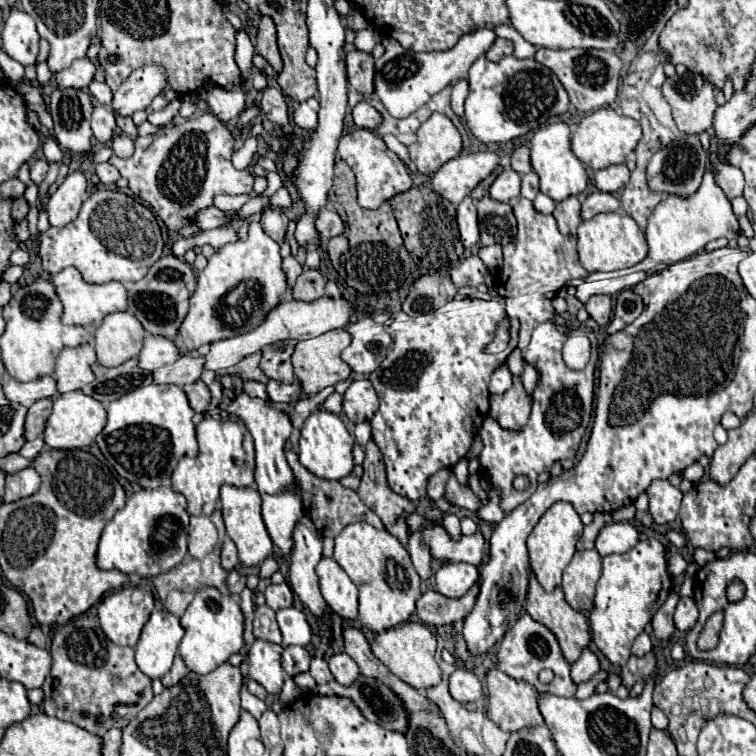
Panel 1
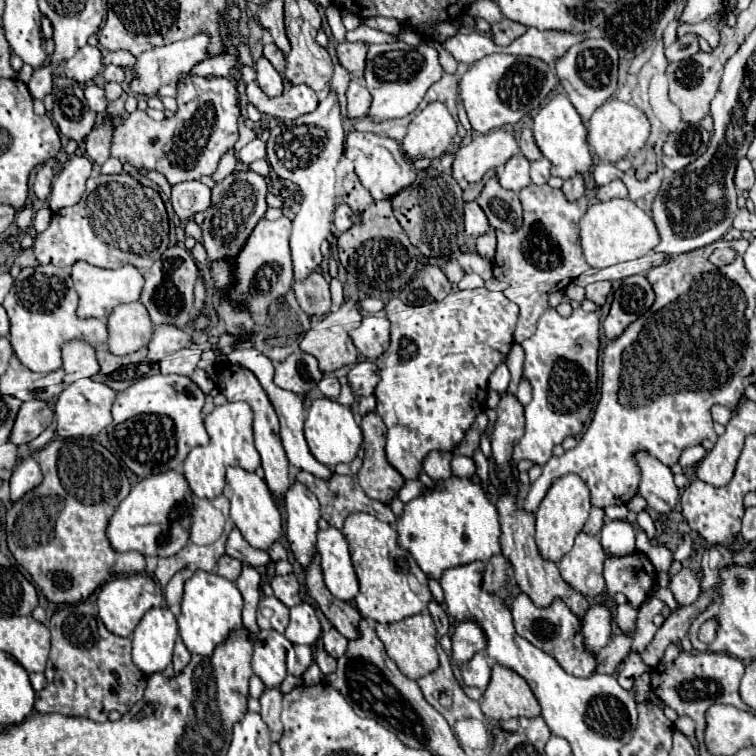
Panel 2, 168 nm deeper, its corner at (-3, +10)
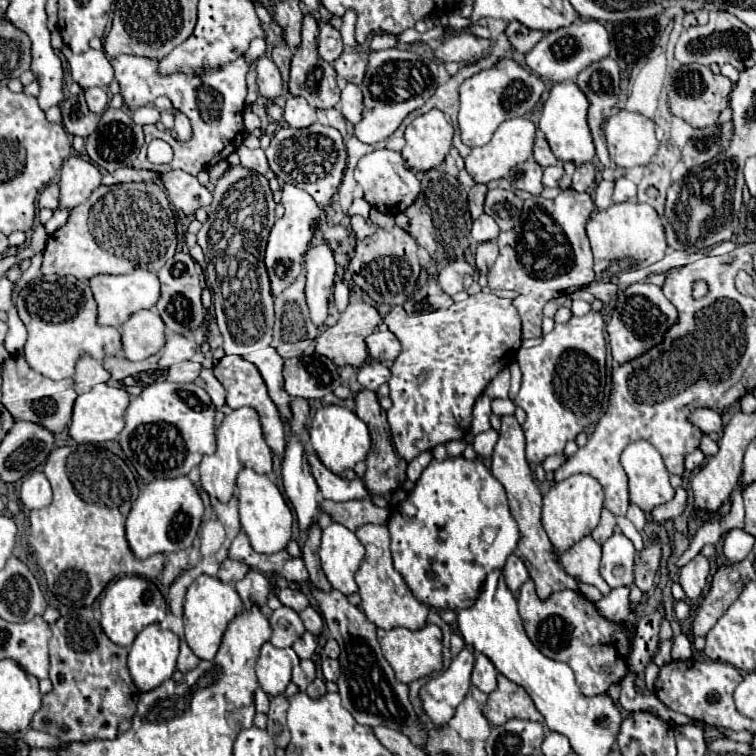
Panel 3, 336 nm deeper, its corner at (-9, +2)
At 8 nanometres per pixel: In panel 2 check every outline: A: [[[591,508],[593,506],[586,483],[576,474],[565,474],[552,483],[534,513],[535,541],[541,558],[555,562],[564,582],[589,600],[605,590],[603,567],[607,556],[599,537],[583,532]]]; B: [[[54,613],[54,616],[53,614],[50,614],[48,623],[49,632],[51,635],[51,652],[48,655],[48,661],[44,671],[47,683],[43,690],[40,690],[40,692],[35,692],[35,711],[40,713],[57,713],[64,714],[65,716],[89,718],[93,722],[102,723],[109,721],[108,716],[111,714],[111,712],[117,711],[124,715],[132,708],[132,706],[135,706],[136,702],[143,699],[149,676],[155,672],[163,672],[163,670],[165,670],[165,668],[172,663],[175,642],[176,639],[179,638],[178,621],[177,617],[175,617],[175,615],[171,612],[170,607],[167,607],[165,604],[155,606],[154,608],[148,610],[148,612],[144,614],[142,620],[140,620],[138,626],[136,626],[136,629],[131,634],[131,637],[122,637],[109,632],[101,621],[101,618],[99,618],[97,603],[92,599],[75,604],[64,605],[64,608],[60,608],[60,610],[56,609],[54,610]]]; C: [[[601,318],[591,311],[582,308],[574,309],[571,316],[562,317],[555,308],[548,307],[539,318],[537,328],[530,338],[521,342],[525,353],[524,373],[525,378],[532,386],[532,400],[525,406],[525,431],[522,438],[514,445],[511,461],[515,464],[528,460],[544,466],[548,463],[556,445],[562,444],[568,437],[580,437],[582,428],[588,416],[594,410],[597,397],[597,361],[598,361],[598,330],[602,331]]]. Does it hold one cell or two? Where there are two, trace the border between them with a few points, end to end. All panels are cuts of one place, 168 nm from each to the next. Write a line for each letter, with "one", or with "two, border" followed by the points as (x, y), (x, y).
A: two, border (582, 532), (575, 537), (573, 545), (557, 565)
B: two, border (131, 637), (131, 659), (148, 676)
C: one

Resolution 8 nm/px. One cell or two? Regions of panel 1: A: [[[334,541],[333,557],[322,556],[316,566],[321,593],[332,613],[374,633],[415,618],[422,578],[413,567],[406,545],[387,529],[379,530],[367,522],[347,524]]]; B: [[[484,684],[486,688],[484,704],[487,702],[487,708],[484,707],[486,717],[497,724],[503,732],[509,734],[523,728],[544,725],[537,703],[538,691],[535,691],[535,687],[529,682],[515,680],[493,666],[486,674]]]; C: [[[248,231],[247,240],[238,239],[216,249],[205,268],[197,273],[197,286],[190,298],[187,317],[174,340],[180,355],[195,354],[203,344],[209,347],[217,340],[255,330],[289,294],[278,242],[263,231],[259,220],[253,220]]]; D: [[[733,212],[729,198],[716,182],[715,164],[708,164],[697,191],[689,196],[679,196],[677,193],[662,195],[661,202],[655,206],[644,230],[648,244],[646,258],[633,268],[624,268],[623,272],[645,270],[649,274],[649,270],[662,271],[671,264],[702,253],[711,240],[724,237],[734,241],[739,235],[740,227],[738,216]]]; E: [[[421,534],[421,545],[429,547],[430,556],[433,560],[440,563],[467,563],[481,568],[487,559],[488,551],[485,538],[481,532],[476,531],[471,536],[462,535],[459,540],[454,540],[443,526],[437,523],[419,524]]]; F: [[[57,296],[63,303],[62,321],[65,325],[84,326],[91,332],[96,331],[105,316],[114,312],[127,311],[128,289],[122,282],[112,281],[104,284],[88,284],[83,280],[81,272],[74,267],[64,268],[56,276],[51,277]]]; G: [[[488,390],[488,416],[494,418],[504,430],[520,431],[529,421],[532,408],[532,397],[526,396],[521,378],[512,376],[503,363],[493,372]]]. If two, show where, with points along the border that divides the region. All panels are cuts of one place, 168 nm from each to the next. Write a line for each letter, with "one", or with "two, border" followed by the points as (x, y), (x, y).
A: two, border (332, 557), (348, 575), (357, 589), (358, 607), (356, 621)
B: one
C: one
D: one
E: one
F: one
G: two, border (513, 376), (510, 386), (505, 391), (490, 395)

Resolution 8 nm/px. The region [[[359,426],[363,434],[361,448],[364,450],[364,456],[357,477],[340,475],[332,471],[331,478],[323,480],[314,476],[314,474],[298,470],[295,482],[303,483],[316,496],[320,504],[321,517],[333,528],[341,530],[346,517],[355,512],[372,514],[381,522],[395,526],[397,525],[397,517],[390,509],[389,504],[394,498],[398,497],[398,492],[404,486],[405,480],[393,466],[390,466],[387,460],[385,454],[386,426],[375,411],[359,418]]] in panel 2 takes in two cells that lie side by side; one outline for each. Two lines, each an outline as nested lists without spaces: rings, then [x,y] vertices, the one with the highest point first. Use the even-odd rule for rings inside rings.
[[[375,411],[359,418],[364,450],[361,467],[357,472],[360,487],[368,498],[389,505],[404,486],[405,480],[390,466],[385,454],[386,426]]]
[[[298,470],[295,482],[303,483],[304,486],[307,486],[308,490],[316,496],[320,504],[321,517],[324,518],[330,526],[333,526],[333,528],[341,530],[346,517],[355,512],[366,512],[367,514],[372,514],[372,516],[375,516],[375,518],[378,518],[381,522],[386,522],[393,526],[397,525],[397,517],[394,512],[392,512],[392,509],[390,509],[390,506],[383,504],[383,502],[378,502],[378,500],[373,500],[373,498],[368,498],[364,490],[360,487],[357,477],[340,475],[332,471],[331,478],[323,480],[322,478],[314,476],[314,474],[309,474],[309,472]]]

